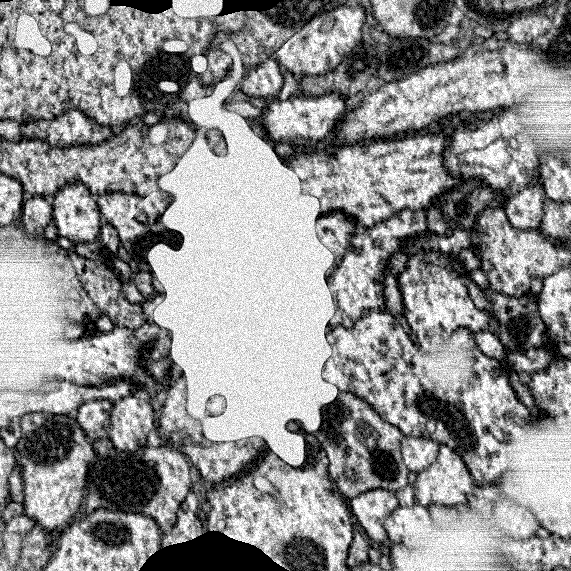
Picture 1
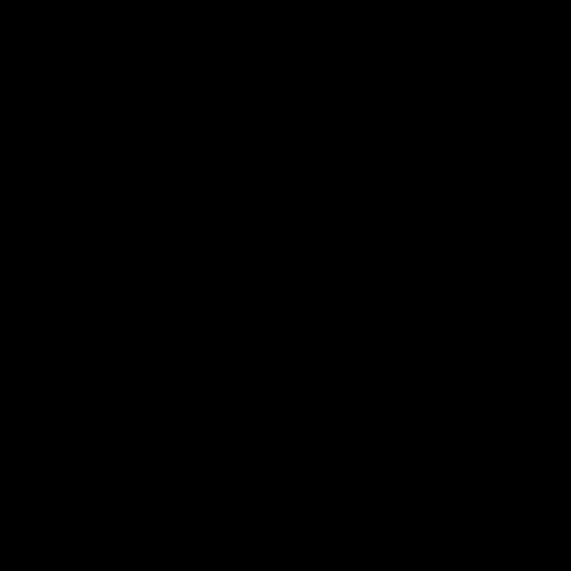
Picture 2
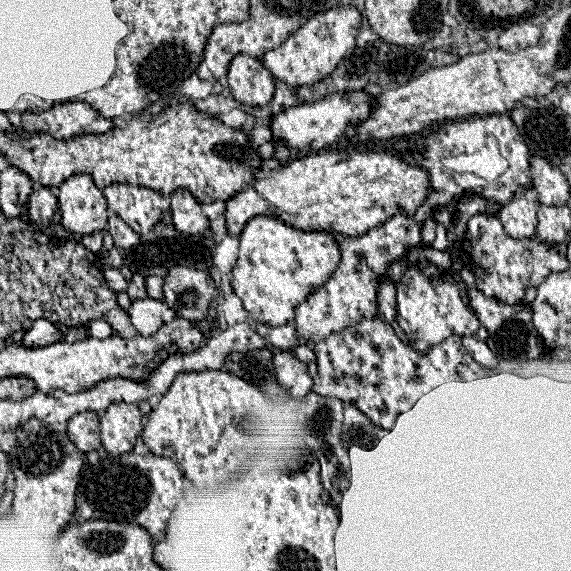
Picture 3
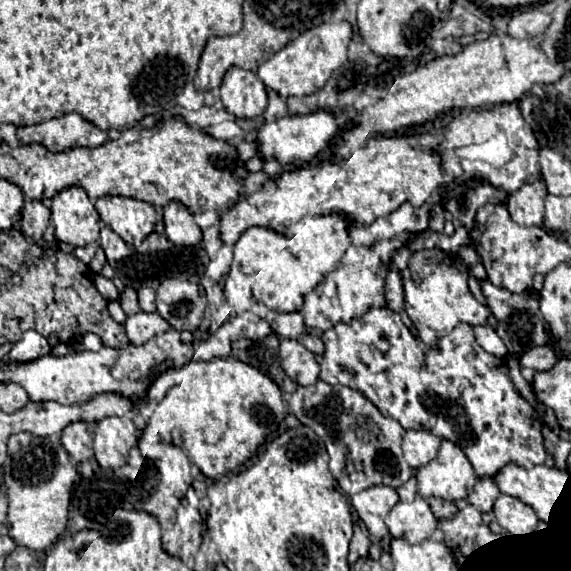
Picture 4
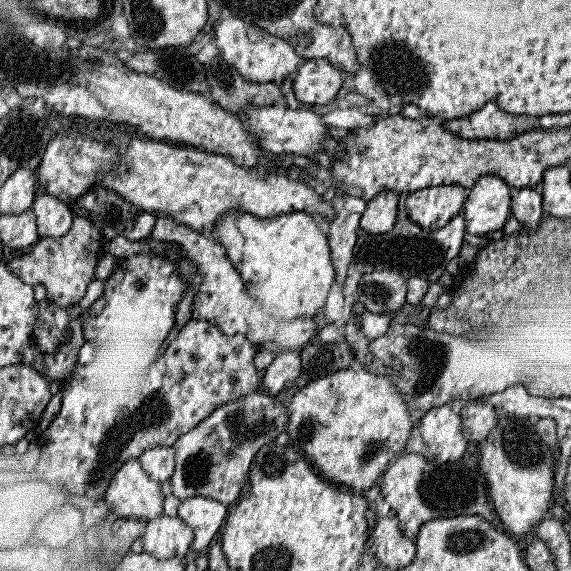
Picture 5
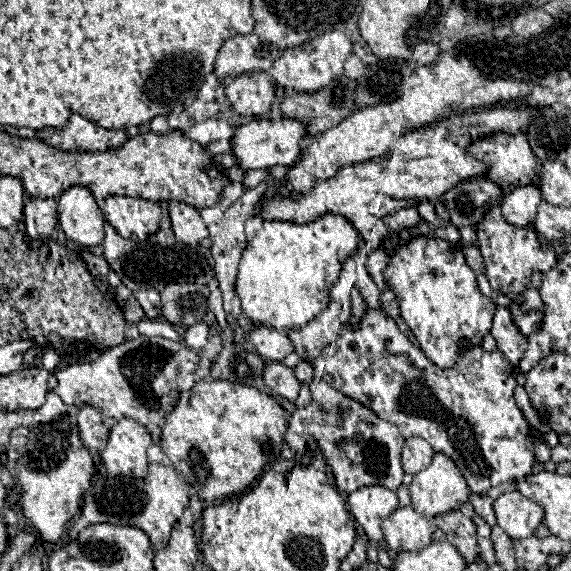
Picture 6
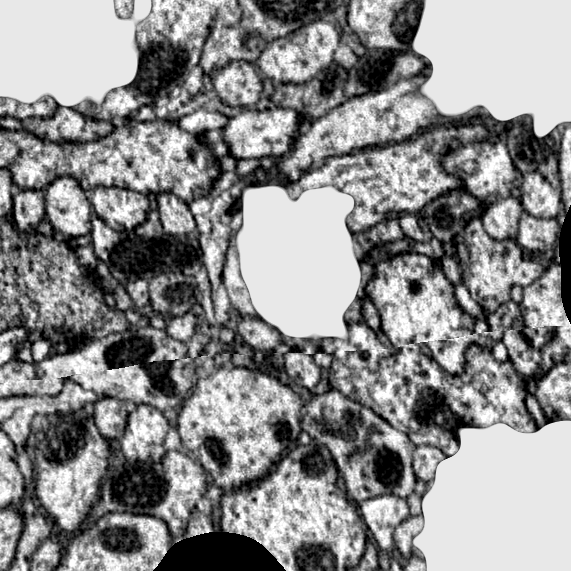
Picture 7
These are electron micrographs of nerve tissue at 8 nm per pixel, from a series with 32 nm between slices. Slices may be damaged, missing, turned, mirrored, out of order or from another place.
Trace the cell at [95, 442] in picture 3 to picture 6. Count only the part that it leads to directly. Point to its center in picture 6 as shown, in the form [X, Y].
[95, 426]

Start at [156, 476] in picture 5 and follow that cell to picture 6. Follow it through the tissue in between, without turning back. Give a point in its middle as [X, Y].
[417, 455]

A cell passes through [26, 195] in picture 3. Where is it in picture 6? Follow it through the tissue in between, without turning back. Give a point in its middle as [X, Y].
[6, 209]

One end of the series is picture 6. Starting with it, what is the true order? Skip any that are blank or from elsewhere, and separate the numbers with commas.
6, 7, 5, 1, 4, 3

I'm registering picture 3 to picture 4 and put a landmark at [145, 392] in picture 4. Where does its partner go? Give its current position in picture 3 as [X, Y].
[153, 380]

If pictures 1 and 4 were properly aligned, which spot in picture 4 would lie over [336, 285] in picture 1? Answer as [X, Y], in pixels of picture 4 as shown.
[337, 281]

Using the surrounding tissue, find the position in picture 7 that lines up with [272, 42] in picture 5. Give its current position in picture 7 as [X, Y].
[282, 44]

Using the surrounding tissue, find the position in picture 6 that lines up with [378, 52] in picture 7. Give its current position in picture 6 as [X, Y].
[391, 61]

